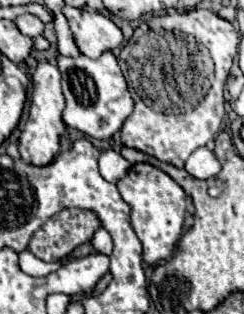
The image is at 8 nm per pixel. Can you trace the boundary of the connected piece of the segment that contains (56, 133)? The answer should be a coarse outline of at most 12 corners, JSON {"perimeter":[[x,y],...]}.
{"perimeter":[[57,66],[33,72],[29,122],[19,136],[25,164],[59,154],[67,128]]}

